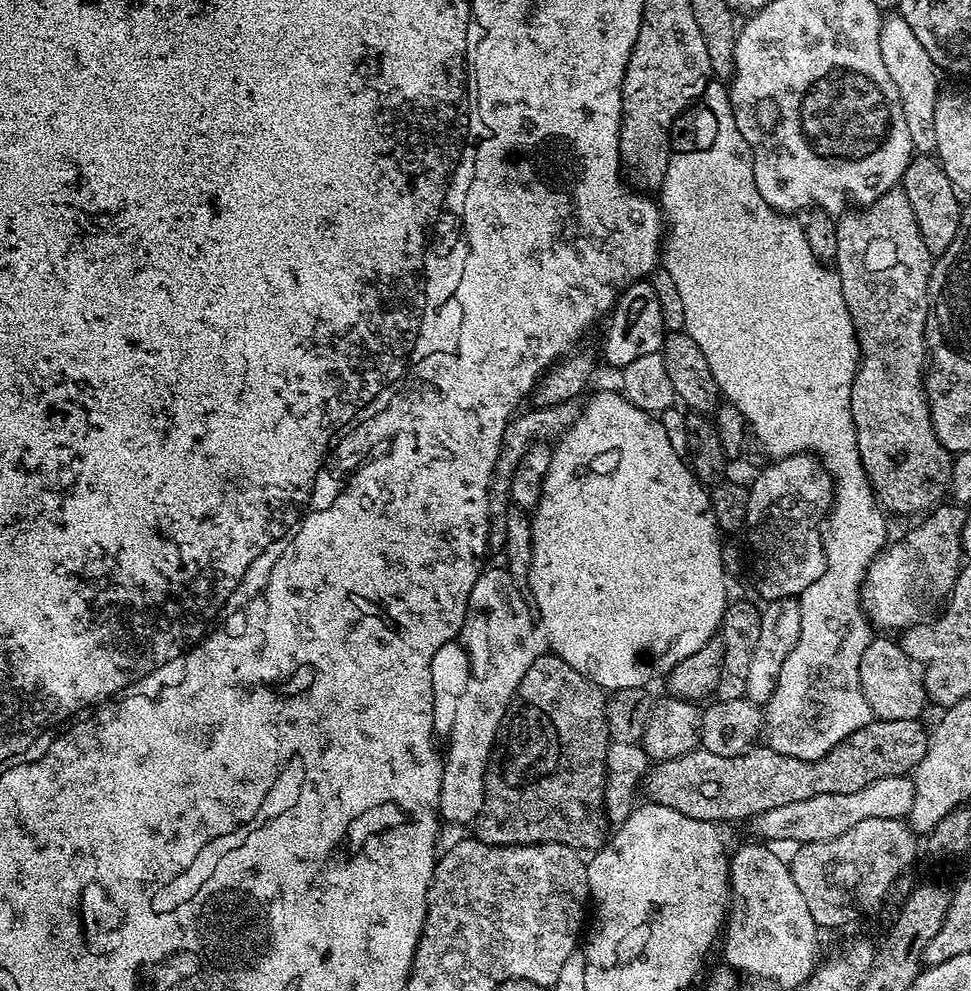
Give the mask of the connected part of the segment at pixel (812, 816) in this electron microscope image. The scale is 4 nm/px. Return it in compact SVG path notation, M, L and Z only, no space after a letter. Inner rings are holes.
M911 775L878 778L878 782L870 782L870 786L862 786L862 790L854 790L854 794L818 794L814 798L806 798L806 802L790 802L787 806L774 806L774 810L766 810L758 814L750 824L764 842L772 840L793 840L799 846L810 842L826 842L838 838L838 834L846 834L850 826L858 826L858 822L866 822L866 818L890 818L904 820L910 806L914 806L914 786Z

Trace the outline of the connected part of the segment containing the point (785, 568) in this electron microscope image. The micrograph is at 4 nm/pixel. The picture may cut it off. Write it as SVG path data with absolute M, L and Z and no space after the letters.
M811 453L781 457L749 483L745 527L756 556L756 590L761 601L798 598L825 573L822 525L834 496L832 476Z

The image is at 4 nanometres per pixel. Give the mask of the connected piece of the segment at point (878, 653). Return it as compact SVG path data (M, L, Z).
M874 638L870 646L866 646L858 678L862 682L862 694L866 694L866 702L870 702L870 710L875 719L914 720L923 717L924 704L926 705L924 681L919 675L916 677L914 669L912 659L895 639Z

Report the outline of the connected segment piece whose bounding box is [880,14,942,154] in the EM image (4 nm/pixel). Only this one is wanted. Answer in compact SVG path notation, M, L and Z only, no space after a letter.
M898 14L885 15L880 26L880 49L882 62L894 86L898 86L898 94L902 98L902 114L906 114L906 127L910 130L913 149L917 153L935 153L936 135L934 134L934 106L942 87L936 81L938 69L936 63L926 54L922 42L918 42L914 30Z

